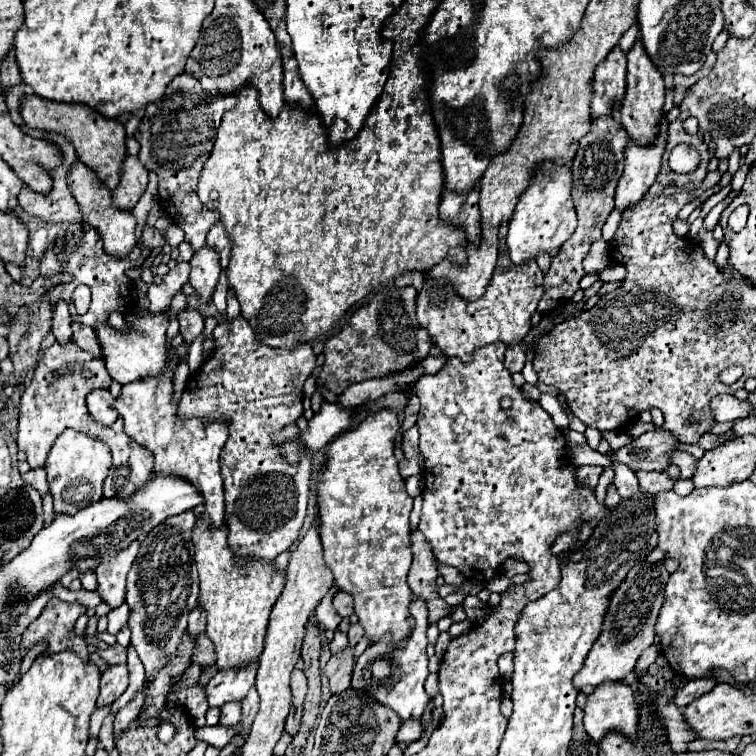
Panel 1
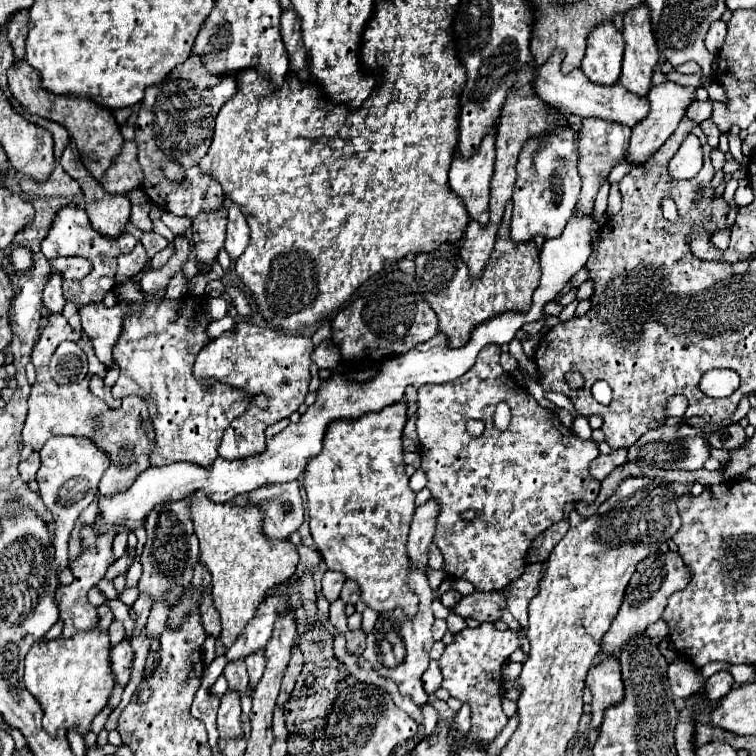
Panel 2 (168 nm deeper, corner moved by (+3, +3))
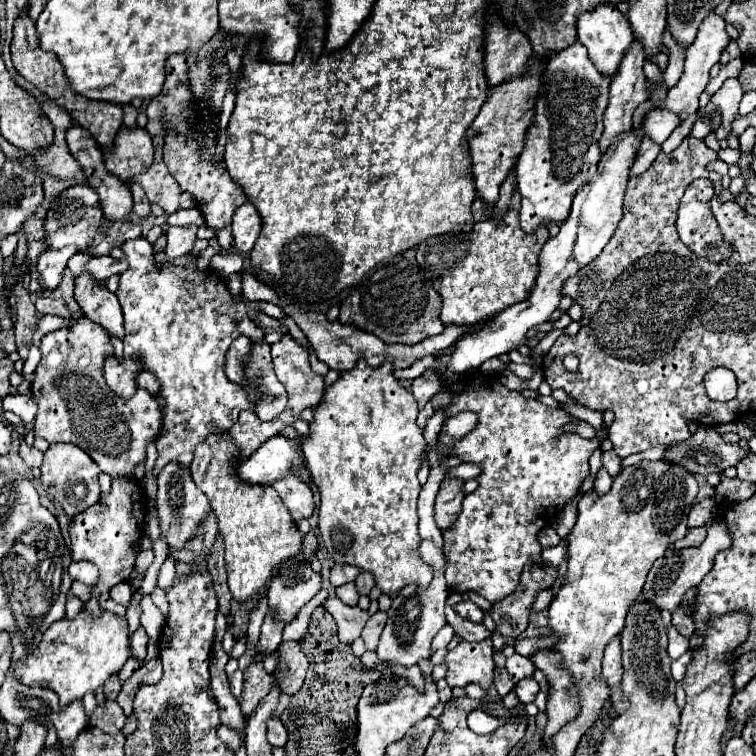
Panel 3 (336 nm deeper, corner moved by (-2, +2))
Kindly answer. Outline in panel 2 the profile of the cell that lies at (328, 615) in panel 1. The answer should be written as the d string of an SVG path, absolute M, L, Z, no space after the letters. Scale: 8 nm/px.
M325 571L325 575L323 575L323 595L329 603L339 599L339 591L341 591L345 579L347 577L339 571Z

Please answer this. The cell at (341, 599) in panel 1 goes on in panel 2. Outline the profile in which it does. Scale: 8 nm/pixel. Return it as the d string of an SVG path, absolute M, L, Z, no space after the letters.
M345 581L341 589L341 601L343 603L357 603L359 601L359 585L355 581Z

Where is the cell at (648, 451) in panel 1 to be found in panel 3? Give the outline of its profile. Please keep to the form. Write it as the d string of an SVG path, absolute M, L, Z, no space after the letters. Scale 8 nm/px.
M698 428L686 442L668 446L664 460L682 464L692 474L708 476L712 472L736 466L748 452L740 444L726 444L714 428Z

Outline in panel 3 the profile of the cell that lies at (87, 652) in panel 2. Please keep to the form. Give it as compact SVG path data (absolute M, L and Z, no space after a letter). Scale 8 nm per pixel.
M80 610L76 618L62 618L54 622L42 642L28 654L28 660L18 662L14 678L28 686L46 686L60 696L60 706L82 698L86 692L94 692L104 686L108 676L124 666L128 658L128 622L112 612L102 610L98 616Z

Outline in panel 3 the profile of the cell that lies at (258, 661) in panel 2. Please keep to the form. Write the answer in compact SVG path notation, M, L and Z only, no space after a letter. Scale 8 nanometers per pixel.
M264 618L262 624L262 634L260 634L260 648L270 654L278 648L278 644L282 642L282 632L284 632L284 622L272 622L272 618Z

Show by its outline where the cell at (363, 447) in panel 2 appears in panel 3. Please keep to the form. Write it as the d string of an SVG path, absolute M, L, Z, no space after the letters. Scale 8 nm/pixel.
M364 358L354 366L354 370L346 370L340 374L340 378L326 388L326 394L322 398L322 402L314 408L314 420L310 422L310 432L302 442L302 452L306 458L306 466L312 474L312 480L316 482L318 490L320 490L320 534L324 538L326 550L328 554L338 562L338 564L352 564L358 566L360 570L370 570L376 576L376 586L382 588L384 594L398 594L406 584L416 582L420 588L426 588L432 580L432 568L420 558L420 536L418 536L418 514L416 514L416 500L420 494L420 482L416 478L416 472L420 468L420 458L422 452L426 450L426 440L424 440L424 430L416 424L416 416L418 416L418 402L416 398L412 398L412 394L400 384L398 378L394 378L394 368L390 362L382 362L380 366L368 366L368 362L364 362Z

